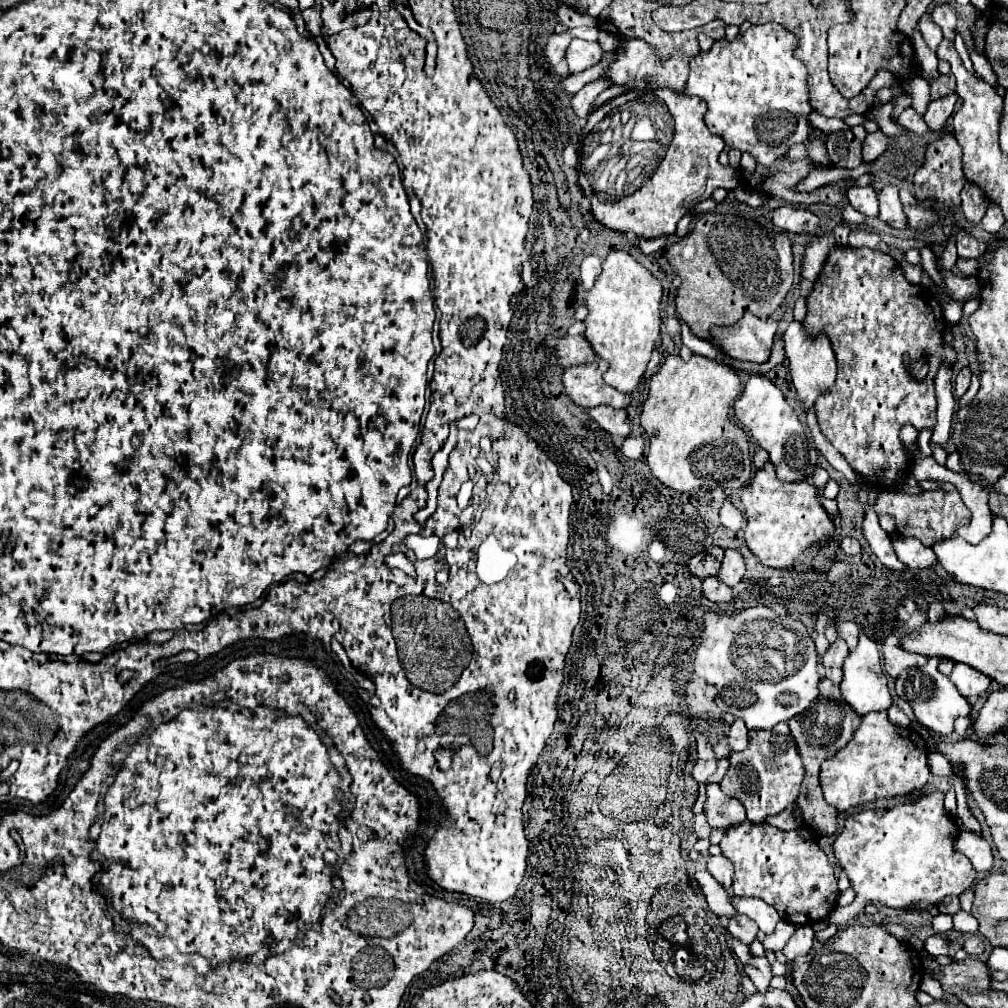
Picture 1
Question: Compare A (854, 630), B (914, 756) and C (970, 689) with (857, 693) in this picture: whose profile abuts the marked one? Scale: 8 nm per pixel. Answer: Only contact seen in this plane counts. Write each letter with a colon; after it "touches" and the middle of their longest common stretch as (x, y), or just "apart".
A: touches (857, 641)
B: touches (873, 711)
C: apart

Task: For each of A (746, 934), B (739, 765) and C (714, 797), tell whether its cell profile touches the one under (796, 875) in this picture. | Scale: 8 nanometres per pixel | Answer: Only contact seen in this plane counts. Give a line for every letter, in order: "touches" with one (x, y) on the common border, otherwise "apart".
A: apart
B: touches (754, 822)
C: touches (736, 824)

